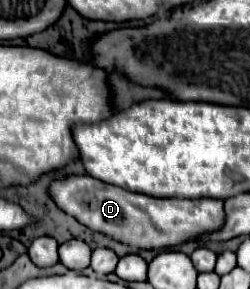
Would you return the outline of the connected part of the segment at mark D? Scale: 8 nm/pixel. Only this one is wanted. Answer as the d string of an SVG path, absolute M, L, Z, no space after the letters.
M87 174L55 178L47 194L63 212L77 218L83 226L137 248L167 248L193 240L203 232L217 230L225 218L223 200L217 198L153 198L105 184Z

